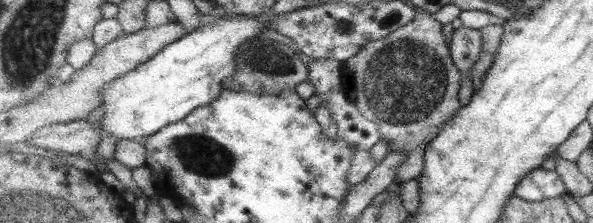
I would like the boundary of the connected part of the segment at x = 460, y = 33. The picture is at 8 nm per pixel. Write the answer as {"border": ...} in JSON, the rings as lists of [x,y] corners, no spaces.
{"border":[[[462,25],[454,31],[450,47],[452,48],[452,57],[456,62],[457,68],[462,70],[462,72],[466,72],[466,74],[471,75],[471,79],[473,80],[472,71],[474,70],[477,62],[480,61],[482,52],[484,51],[484,40],[481,30],[475,30],[474,28]]]}

